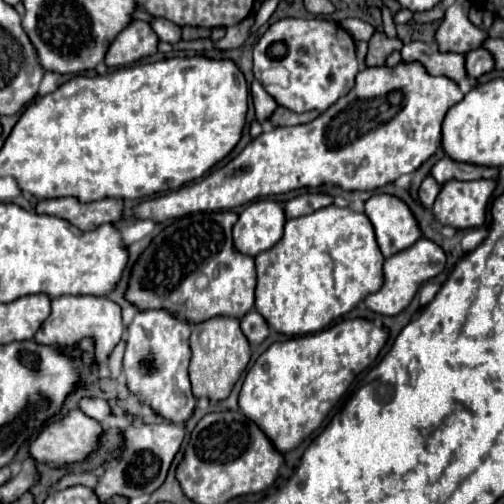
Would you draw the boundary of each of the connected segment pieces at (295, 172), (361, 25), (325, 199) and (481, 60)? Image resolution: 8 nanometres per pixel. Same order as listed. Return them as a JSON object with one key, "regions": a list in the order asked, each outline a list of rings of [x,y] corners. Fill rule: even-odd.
{"regions":[[[[400,63],[394,69],[388,69],[386,65],[366,67],[356,75],[356,85],[352,87],[352,91],[348,91],[348,95],[342,95],[312,123],[296,127],[274,127],[270,131],[264,131],[262,135],[252,139],[238,157],[226,163],[226,167],[212,171],[202,181],[142,201],[134,209],[134,219],[166,221],[196,211],[236,209],[260,197],[280,195],[302,187],[320,187],[324,183],[338,185],[344,191],[374,191],[386,183],[396,181],[398,175],[416,171],[440,147],[444,115],[452,105],[462,101],[462,97],[464,93],[458,89],[456,83],[452,83],[452,79],[432,77],[424,71],[424,67],[420,67],[420,63]],[[346,163],[354,163],[358,167],[352,177],[344,173]]],[[[344,19],[340,25],[348,29],[356,41],[368,41],[374,35],[374,27],[362,19]]],[[[302,193],[294,199],[290,199],[284,205],[284,215],[286,219],[294,219],[294,217],[302,217],[308,215],[312,211],[318,211],[322,207],[328,207],[332,203],[330,195],[322,195],[322,193]]],[[[476,49],[476,51],[470,51],[464,55],[466,59],[466,75],[472,77],[472,79],[478,79],[480,75],[488,73],[494,69],[494,61],[492,61],[492,55],[486,51],[486,49]]]]}

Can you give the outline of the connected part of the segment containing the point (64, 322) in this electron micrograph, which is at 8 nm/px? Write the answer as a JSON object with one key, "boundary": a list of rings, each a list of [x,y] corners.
{"boundary":[[[62,295],[52,301],[52,313],[38,329],[34,341],[40,345],[66,347],[66,349],[70,349],[66,353],[80,359],[82,351],[76,349],[76,345],[82,339],[92,337],[94,339],[94,359],[98,365],[102,365],[110,357],[110,353],[114,351],[118,341],[122,339],[122,331],[124,331],[124,325],[122,325],[120,307],[114,301],[110,301],[106,297],[94,297],[94,295],[76,295],[76,297]]]}

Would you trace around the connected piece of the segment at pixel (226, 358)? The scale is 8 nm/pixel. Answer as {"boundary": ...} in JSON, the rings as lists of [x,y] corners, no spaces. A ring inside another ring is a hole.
{"boundary":[[[214,317],[200,325],[194,325],[190,335],[190,349],[192,349],[192,359],[188,373],[190,373],[192,393],[196,395],[196,399],[200,397],[206,397],[210,401],[226,399],[250,361],[250,345],[244,333],[240,331],[240,321],[232,317]]]}

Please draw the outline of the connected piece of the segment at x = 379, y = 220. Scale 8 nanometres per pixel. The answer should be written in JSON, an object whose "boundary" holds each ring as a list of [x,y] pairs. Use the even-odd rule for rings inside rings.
{"boundary":[[[392,195],[370,197],[366,201],[366,215],[384,257],[392,257],[420,239],[420,227],[412,211]]]}

